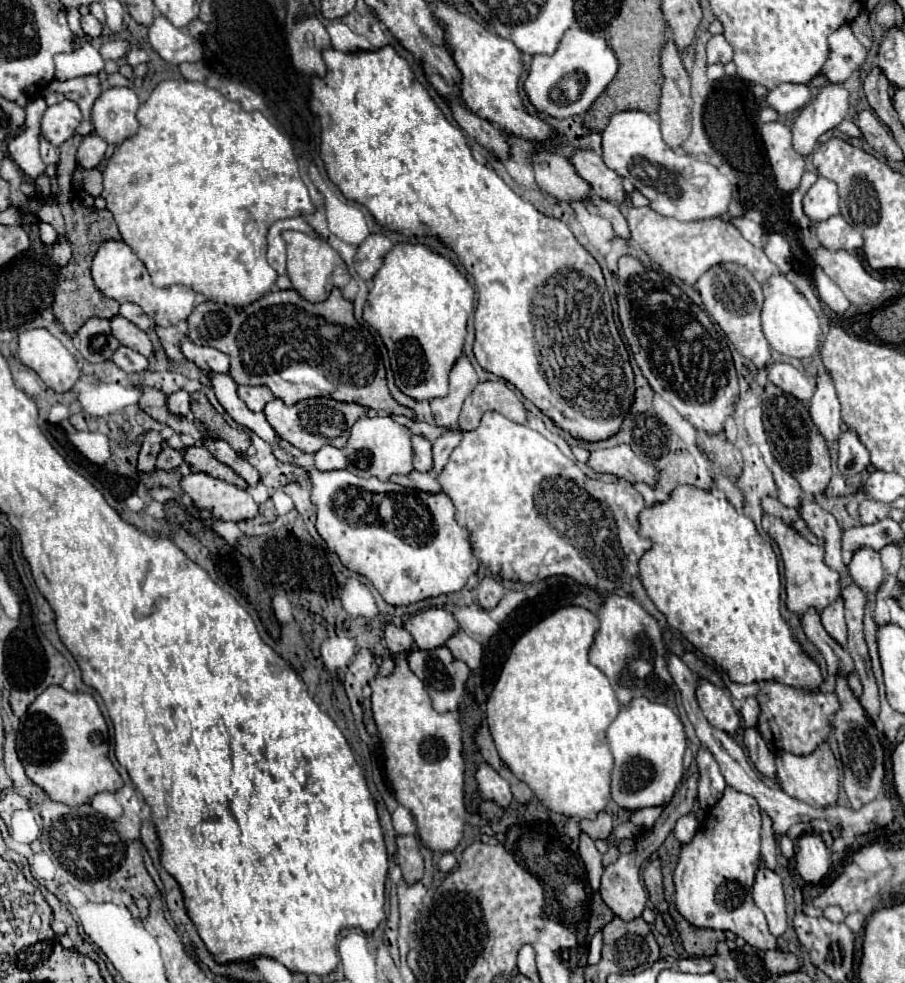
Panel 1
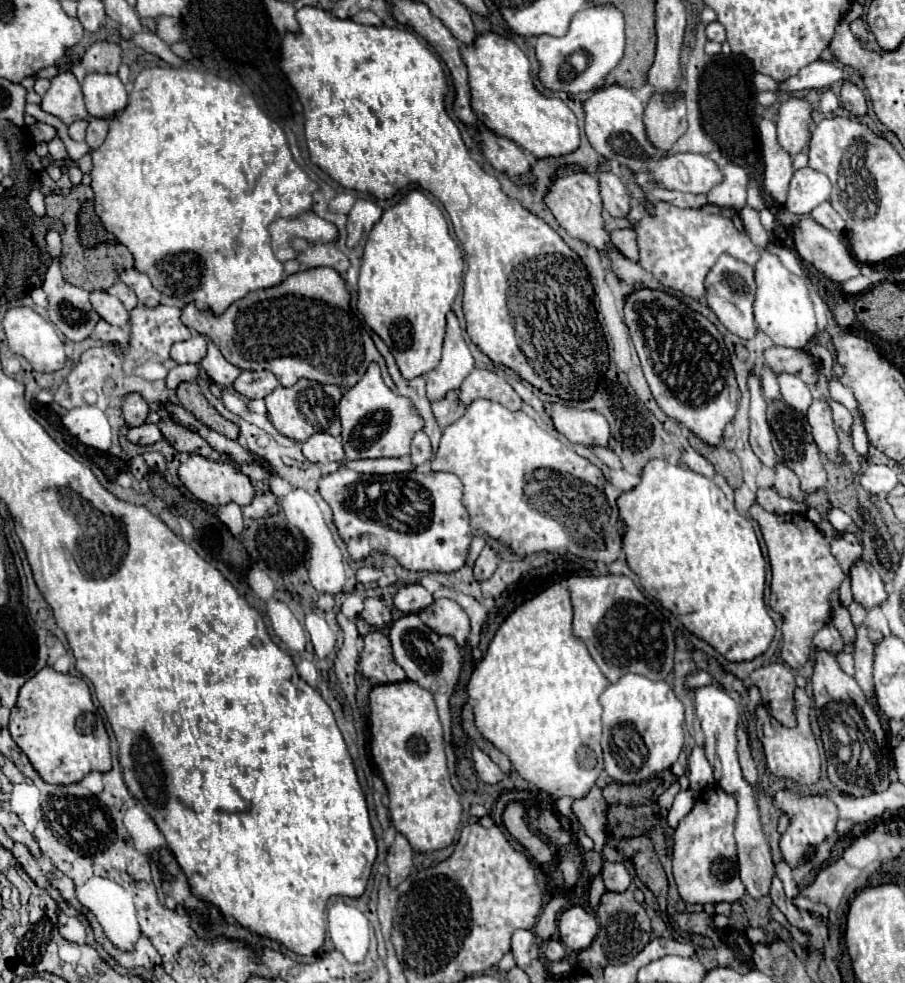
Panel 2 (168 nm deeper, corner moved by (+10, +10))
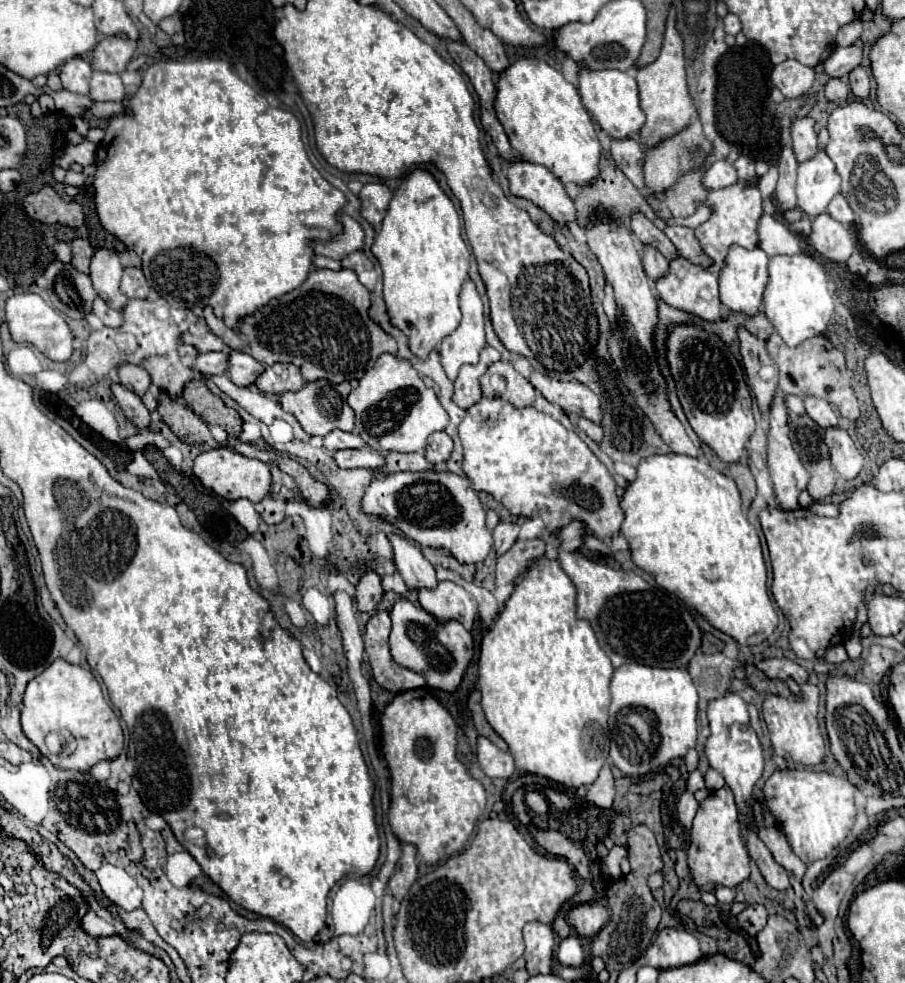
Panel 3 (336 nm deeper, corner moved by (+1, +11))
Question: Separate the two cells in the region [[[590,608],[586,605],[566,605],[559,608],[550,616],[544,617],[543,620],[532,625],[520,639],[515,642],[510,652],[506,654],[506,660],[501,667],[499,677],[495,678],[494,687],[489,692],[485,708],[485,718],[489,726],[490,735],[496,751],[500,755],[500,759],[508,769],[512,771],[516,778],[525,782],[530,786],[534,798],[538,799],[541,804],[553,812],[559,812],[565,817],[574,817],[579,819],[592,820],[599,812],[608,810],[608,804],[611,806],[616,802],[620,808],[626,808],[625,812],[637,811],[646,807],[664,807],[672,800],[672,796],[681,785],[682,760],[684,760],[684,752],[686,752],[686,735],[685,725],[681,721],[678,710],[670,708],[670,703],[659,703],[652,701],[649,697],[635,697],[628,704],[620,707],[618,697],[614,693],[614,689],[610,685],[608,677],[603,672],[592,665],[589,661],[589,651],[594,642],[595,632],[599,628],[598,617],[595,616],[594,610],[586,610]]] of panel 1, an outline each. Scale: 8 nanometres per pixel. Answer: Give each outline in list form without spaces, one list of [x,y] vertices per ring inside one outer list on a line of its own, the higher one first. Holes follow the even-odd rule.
[[[566,605],[559,608],[550,616],[544,617],[543,620],[535,625],[532,625],[520,639],[515,642],[510,652],[506,654],[506,660],[501,667],[499,677],[495,678],[494,687],[489,692],[485,708],[485,718],[489,726],[490,735],[496,751],[500,755],[500,759],[508,769],[512,771],[516,778],[525,782],[530,786],[534,798],[538,799],[541,804],[553,812],[559,812],[565,817],[574,817],[579,819],[592,820],[599,812],[608,810],[608,804],[611,806],[611,775],[613,771],[613,756],[610,753],[607,744],[607,730],[610,724],[615,720],[621,708],[618,697],[614,693],[614,689],[610,685],[608,677],[603,672],[592,665],[589,661],[589,651],[594,642],[595,632],[599,628],[598,617],[595,616],[594,610],[586,610],[590,608],[586,605]]]
[[[635,697],[619,709],[615,720],[607,730],[607,744],[613,756],[613,771],[611,775],[611,802],[625,812],[637,811],[646,807],[664,807],[672,800],[672,796],[681,785],[682,760],[686,752],[685,725],[681,721],[678,710],[670,708],[670,703],[652,701],[649,697]]]

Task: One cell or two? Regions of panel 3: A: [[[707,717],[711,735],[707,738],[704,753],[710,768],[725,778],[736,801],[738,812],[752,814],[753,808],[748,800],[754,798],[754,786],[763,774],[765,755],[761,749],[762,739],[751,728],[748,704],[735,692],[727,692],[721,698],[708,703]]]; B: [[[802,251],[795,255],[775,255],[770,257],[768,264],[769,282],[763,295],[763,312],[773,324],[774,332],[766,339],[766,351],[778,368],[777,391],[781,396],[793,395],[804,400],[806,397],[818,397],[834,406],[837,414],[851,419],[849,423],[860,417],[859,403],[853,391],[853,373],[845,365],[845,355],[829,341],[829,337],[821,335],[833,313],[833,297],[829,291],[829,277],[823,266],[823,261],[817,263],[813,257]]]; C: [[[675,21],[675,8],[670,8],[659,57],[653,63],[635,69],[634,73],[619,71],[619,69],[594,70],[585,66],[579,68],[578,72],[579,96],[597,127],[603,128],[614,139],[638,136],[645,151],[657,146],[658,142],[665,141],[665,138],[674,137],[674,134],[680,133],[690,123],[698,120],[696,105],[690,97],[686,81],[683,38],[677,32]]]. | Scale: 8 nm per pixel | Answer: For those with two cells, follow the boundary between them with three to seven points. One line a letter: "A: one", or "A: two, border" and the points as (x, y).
A: one
B: two, border (774, 332), (788, 346), (794, 346), (812, 336), (820, 335)
C: two, border (634, 73), (638, 104), (644, 114), (644, 122), (640, 127), (638, 135)

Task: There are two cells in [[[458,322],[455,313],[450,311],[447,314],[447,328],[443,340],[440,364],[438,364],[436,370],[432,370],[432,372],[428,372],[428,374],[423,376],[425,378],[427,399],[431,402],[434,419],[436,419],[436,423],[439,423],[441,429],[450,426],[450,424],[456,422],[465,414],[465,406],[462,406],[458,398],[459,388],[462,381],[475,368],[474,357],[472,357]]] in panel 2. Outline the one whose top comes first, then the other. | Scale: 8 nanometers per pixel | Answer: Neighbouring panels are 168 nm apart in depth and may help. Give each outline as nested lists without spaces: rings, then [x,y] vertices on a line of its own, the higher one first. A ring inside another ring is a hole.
[[[453,311],[447,314],[447,328],[443,340],[440,364],[425,378],[427,399],[431,403],[446,399],[453,390],[459,391],[462,381],[474,370],[475,362],[467,346],[463,331]]]
[[[453,390],[446,395],[446,399],[431,403],[434,419],[436,419],[436,423],[439,423],[441,429],[450,426],[465,414],[465,406],[462,406],[458,396],[459,391]]]

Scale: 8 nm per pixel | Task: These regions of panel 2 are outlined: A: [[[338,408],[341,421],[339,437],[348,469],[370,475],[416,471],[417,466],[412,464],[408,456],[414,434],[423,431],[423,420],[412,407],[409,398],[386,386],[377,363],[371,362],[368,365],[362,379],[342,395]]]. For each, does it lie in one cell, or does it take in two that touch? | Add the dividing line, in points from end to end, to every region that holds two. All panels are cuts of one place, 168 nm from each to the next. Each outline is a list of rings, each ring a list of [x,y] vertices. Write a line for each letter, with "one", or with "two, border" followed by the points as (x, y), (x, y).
A: two, border (407, 456), (375, 457), (347, 461)

